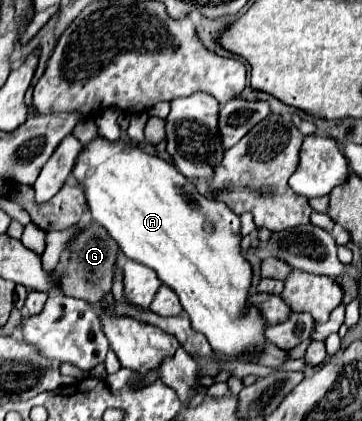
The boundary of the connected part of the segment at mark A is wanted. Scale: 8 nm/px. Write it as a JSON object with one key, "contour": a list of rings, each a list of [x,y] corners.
{"contour":[[[98,137],[88,143],[76,161],[72,177],[84,189],[92,219],[100,223],[112,235],[112,239],[116,239],[128,259],[156,271],[158,279],[178,295],[184,311],[190,315],[192,327],[206,335],[214,351],[220,351],[226,357],[236,357],[266,343],[266,323],[260,317],[260,311],[250,307],[246,313],[252,269],[250,263],[242,257],[240,249],[240,217],[232,213],[226,203],[206,199],[174,165],[160,157],[142,153],[138,147],[122,139],[106,141]]]}

